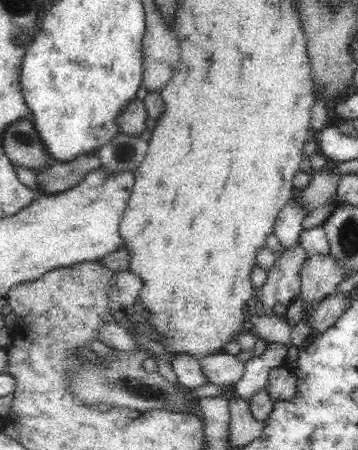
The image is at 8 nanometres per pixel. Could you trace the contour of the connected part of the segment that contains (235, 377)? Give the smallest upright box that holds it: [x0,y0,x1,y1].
[198,352,245,386]

